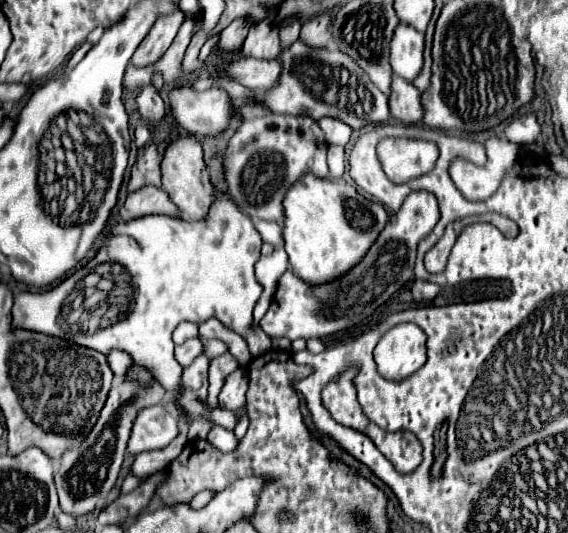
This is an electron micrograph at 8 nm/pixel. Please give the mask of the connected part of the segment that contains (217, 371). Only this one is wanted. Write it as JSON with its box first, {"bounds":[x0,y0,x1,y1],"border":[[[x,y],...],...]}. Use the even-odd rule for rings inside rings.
{"bounds":[209,353,239,405],"border":[[[223,353],[209,363],[209,405],[217,405],[217,395],[223,387],[223,379],[239,367],[239,361],[231,353]]]}

